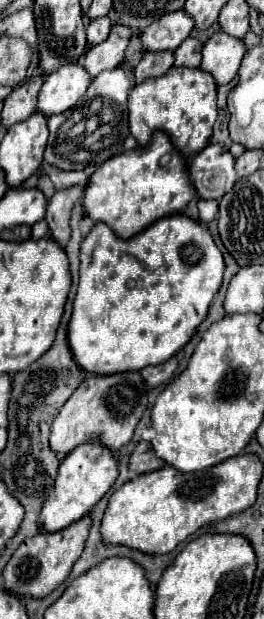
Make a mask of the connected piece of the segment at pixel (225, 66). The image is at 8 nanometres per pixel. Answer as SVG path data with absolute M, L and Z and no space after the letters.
M218 31L202 47L200 69L210 73L216 85L226 85L236 77L244 53L246 47L240 39L226 35L224 31Z

